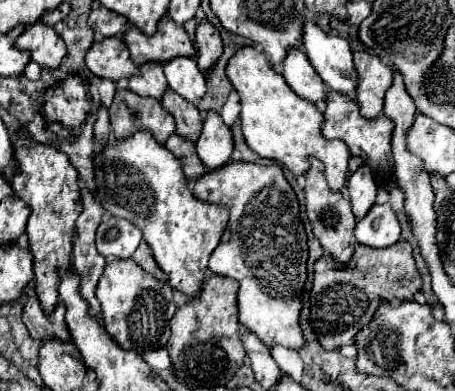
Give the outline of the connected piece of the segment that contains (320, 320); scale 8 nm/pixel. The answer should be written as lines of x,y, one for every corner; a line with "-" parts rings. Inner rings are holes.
399,241
389,249
355,247
355,267
339,265
329,255
315,263
315,281
311,289
313,299
313,331
319,337
323,349
339,349
353,345
355,335
367,327
377,307
387,301
413,301
413,295
421,291
421,273
413,259
413,247
407,241

